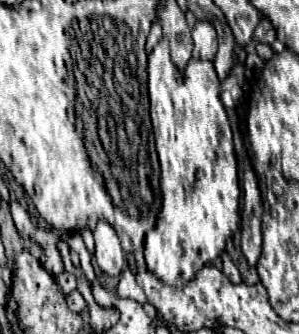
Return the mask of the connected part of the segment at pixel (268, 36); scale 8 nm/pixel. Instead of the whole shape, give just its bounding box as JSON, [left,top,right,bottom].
[253,17,277,45]

